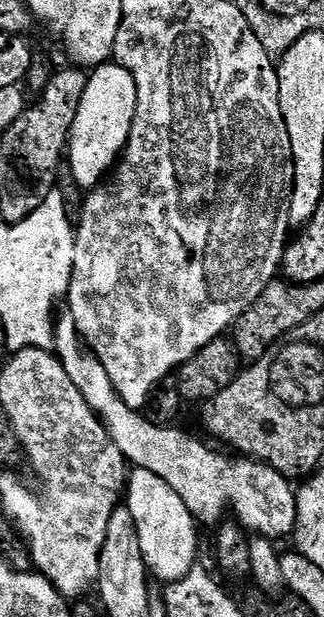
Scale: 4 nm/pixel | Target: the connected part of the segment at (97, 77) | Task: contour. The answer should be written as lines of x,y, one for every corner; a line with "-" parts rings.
111,60
89,71
84,96
80,100
80,112
70,129
68,165
76,184
89,192
113,171
126,148
132,132
132,120
136,116
136,80
117,62

